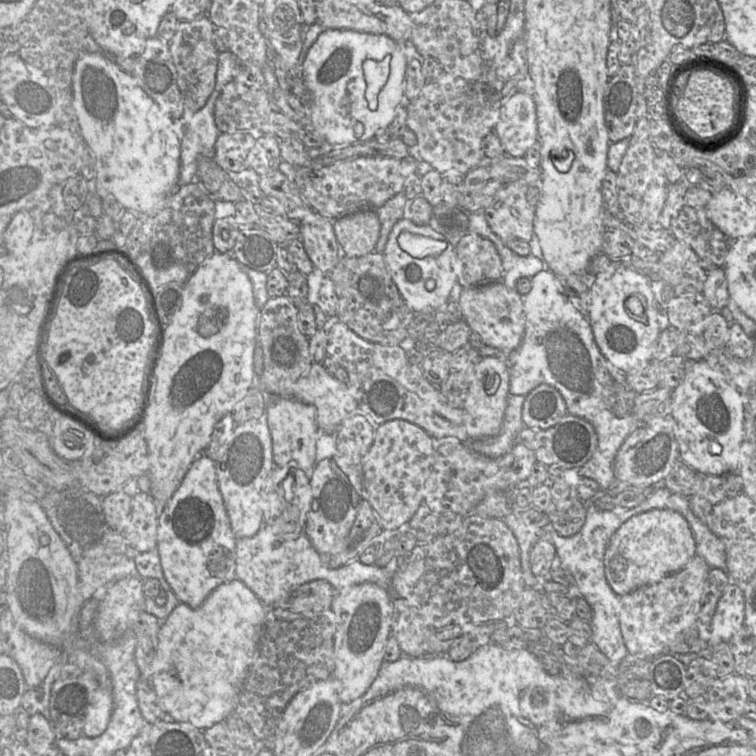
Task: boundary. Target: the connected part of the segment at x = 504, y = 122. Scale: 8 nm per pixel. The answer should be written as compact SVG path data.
M513 91L504 100L493 131L505 155L524 157L538 139L536 107L532 95Z

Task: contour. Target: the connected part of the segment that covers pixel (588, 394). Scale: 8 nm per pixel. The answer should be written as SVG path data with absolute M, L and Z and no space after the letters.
M474 212L469 214L469 222L468 222L468 231L471 233L475 233L479 236L482 236L484 238L487 238L490 240L496 247L498 254L501 258L502 262L502 277L500 279L501 283L505 286L507 290L510 292L516 291L516 283L517 281L522 277L531 278L531 289L530 291L525 295L520 295L520 300L522 301L524 313L525 313L525 332L522 338L522 341L520 345L511 352L511 361L510 361L510 367L509 367L509 393L510 395L523 395L526 396L531 390L533 390L535 387L537 387L540 384L548 384L550 386L553 386L556 388L560 394L562 395L566 406L567 406L567 412L568 414L581 417L588 422L590 422L597 434L598 442L597 447L592 455L592 457L581 467L578 469L578 473L581 477L587 477L595 480L599 486L600 489L608 489L613 482L615 481L615 475L614 475L614 460L616 457L616 454L622 445L623 441L628 437L630 433L632 433L636 428L638 428L642 421L635 419L634 414L634 400L637 395L637 393L629 386L625 373L623 373L620 369L618 369L616 366L614 366L610 361L608 361L605 356L600 351L594 335L593 331L589 322L589 319L587 317L587 314L583 314L576 305L572 302L572 300L569 298L569 296L566 294L566 290L564 286L562 285L562 280L560 277L558 277L556 274L554 274L551 270L543 270L543 264L541 260L539 260L537 257L533 256L532 254L529 254L527 256L520 256L516 253L514 253L512 250L510 250L508 247L506 247L502 240L490 229L485 216L483 212Z

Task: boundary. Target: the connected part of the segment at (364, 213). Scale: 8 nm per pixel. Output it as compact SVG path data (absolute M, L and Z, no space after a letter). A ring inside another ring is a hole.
M363 209L335 219L333 229L343 255L359 257L374 251L380 221L374 209Z

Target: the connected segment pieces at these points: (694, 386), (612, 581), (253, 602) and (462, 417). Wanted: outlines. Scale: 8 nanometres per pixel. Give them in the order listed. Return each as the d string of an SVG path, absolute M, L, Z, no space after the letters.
M689 360L682 382L672 393L671 418L680 459L704 475L738 472L745 404L749 396L751 394L742 394L718 368L710 366L707 361Z
M653 509L630 517L614 532L604 555L604 573L613 592L622 596L681 570L695 555L694 536L685 518L673 510Z
M236 578L215 588L197 609L179 603L161 622L151 679L158 703L170 719L206 730L234 714L242 685L258 653L267 609Z
M341 321L327 333L327 355L346 369L349 387L359 408L380 425L402 419L424 429L435 438L456 437L462 443L471 440L472 417L463 408L452 407L437 386L424 376L420 365L411 363L400 345L382 345L363 339Z

